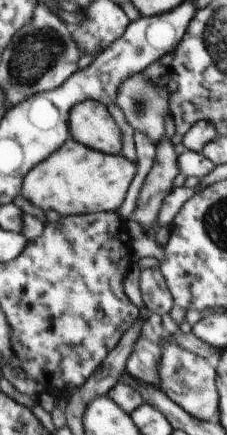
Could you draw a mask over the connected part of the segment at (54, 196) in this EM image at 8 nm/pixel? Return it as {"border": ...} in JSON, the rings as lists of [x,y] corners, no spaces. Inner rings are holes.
{"border":[[[68,137],[51,155],[25,173],[20,196],[43,212],[57,211],[61,217],[115,211],[121,205],[133,175],[135,164],[120,153],[107,155]]]}

